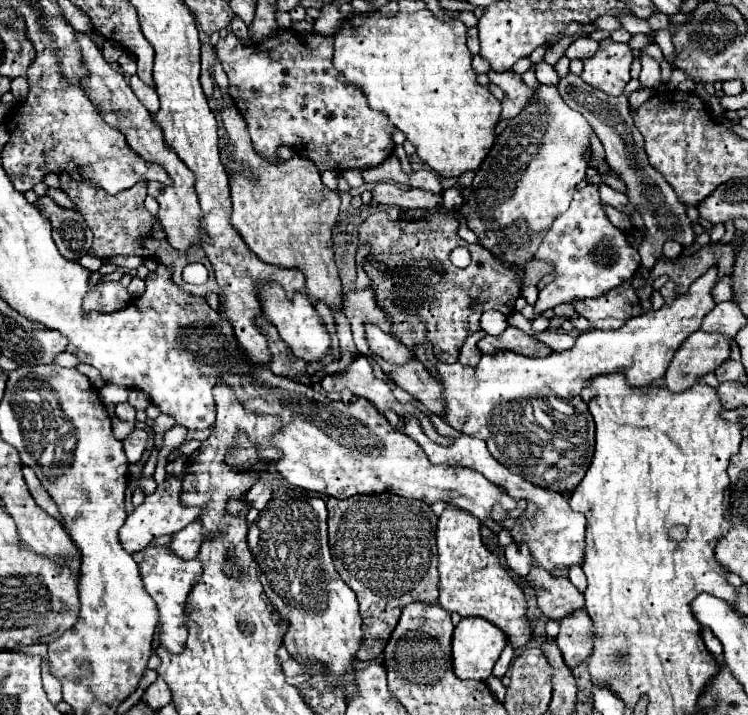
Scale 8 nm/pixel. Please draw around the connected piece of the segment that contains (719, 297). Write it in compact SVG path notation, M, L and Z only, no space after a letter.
M725 275L720 279L720 283L716 285L716 289L712 289L714 293L714 301L720 303L720 301L730 301L732 298L732 279L730 275Z

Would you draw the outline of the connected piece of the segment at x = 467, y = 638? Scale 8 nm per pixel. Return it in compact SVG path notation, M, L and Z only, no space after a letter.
M468 617L462 619L452 635L452 665L460 679L474 679L474 681L486 681L492 675L492 667L498 661L502 649L508 645L506 635L492 623L480 619L480 617Z

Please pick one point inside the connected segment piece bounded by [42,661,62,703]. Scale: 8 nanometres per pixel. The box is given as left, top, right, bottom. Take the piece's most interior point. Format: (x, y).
(51, 686)

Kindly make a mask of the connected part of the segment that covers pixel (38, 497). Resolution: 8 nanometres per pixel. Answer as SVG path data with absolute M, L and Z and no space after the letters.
M22 467L22 471L24 471L24 479L26 479L26 485L28 485L28 489L30 489L30 493L32 493L32 497L34 497L34 501L48 513L48 515L52 515L54 519L58 519L58 521L62 521L62 515L60 515L60 511L58 511L58 507L56 507L56 503L52 501L52 497L46 493L46 489L40 485L40 481L38 481L38 477L36 477L36 473L30 469L30 467Z

